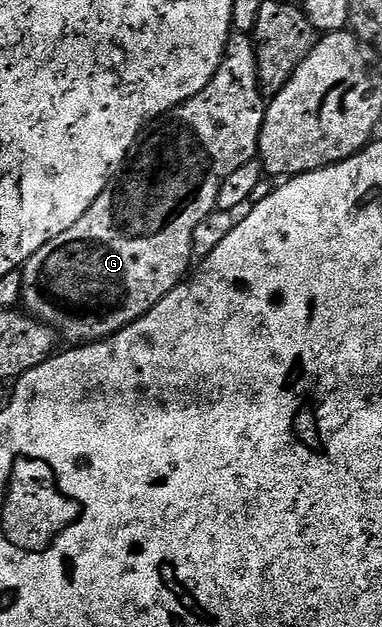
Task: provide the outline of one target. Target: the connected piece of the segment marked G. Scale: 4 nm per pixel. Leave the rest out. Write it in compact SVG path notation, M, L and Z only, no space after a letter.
M233 34L229 36L228 45L224 51L224 60L218 66L212 81L201 92L194 94L194 98L182 102L177 108L171 108L166 115L156 117L155 120L149 123L148 127L143 128L140 131L140 136L134 142L134 146L128 152L124 167L120 169L118 175L108 185L108 189L96 199L94 206L90 206L90 210L86 210L86 214L82 214L82 218L78 218L78 222L74 222L74 226L70 226L70 230L62 230L62 234L58 234L58 238L50 238L50 242L46 242L46 246L39 248L22 265L24 273L22 304L29 313L39 313L40 304L46 303L49 296L50 299L57 300L62 307L69 308L76 316L55 316L52 312L44 312L39 313L38 319L56 329L63 339L65 336L69 340L67 342L69 345L95 344L97 340L107 340L108 337L113 336L116 332L121 332L123 328L130 326L138 318L145 316L155 304L162 302L162 298L166 298L166 294L170 294L170 290L174 290L182 283L190 272L188 263L194 260L192 253L194 230L197 229L198 224L207 215L216 211L216 203L218 202L218 194L222 190L222 182L226 182L226 178L230 178L230 174L234 174L234 170L238 170L238 166L246 166L246 162L257 159L260 150L260 135L264 125L264 113L266 111L266 97L260 90L259 69L260 67L256 61L256 45L252 43L251 35Z

